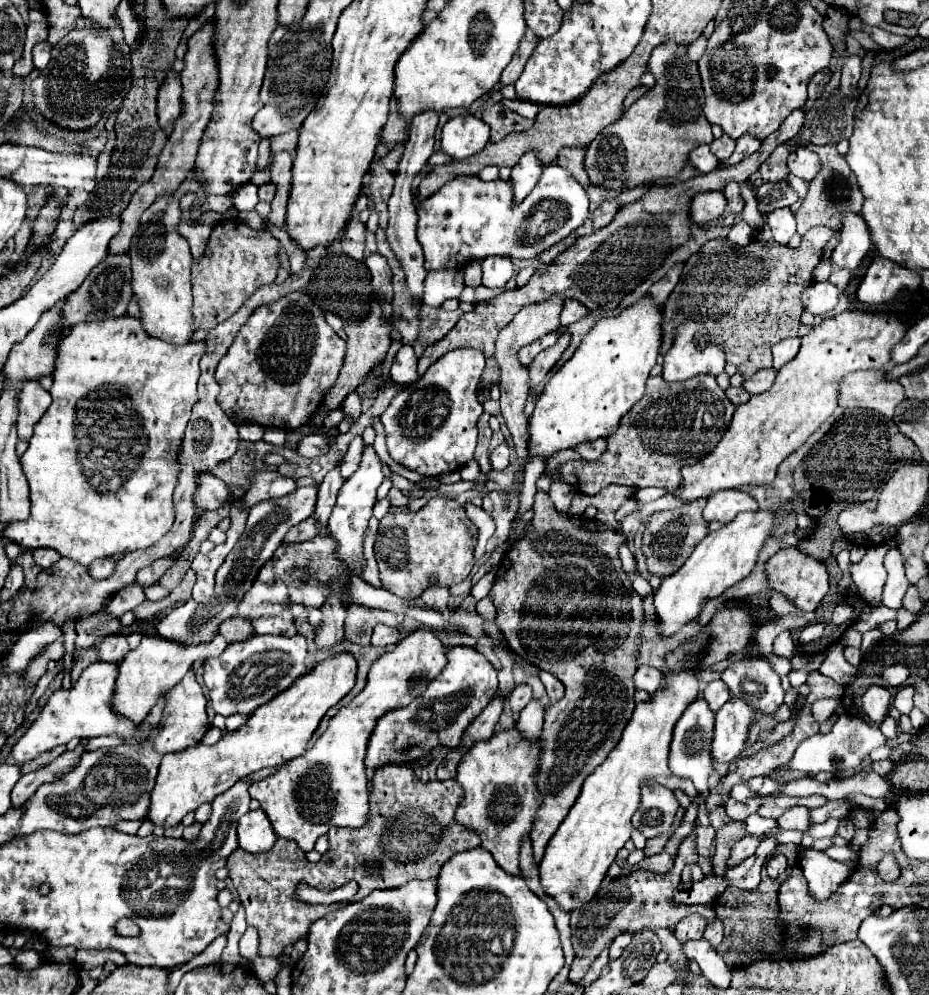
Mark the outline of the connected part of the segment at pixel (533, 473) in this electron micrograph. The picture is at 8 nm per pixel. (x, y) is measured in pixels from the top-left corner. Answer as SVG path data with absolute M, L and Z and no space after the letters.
M535 457L524 467L523 488L520 495L520 505L516 518L520 518L533 506L534 496L537 492L536 482L545 470L545 461Z

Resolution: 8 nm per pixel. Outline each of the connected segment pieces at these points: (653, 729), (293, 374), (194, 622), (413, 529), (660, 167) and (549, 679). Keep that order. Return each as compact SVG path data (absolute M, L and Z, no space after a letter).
M700 631L700 635L682 645L680 651L674 651L666 657L666 663L672 669L670 673L666 673L666 689L654 693L652 701L636 705L620 743L610 751L608 759L600 767L596 767L594 773L584 781L578 801L550 839L538 871L544 893L556 899L560 909L574 911L596 897L608 867L614 863L618 851L630 839L630 819L640 805L642 781L658 781L672 791L684 791L690 801L698 799L694 783L690 779L680 779L668 769L668 751L676 721L680 719L684 709L698 697L700 681L696 679L696 673L700 651L704 651L706 645L708 635Z
M304 291L290 293L270 305L258 307L238 331L228 353L216 367L216 381L222 387L218 405L234 423L256 423L276 429L298 429L320 407L322 395L332 387L342 367L346 343L324 321L324 315L314 307Z
M298 487L292 493L288 493L286 497L266 499L262 503L256 503L248 511L248 523L246 523L244 535L238 539L236 547L230 551L230 555L226 557L226 561L222 563L222 567L216 573L216 587L214 587L216 599L212 603L208 603L206 607L196 605L196 601L188 601L184 605L172 609L156 625L158 635L172 639L176 643L208 643L208 639L212 639L212 635L218 633L220 623L236 615L236 603L240 603L240 599L246 595L248 587L252 587L252 583L256 579L256 571L260 571L260 567L264 567L264 563L268 563L268 559L272 559L274 551L280 547L288 529L292 529L296 523L300 523L312 515L314 505L316 505L316 495L318 495L316 487Z
M434 495L416 513L386 513L380 519L374 545L382 587L402 599L416 599L430 585L430 575L436 575L440 585L462 583L476 563L476 535L472 527L464 509L444 495Z
M674 41L656 47L648 67L656 75L656 87L624 111L618 123L608 125L586 151L584 169L594 187L626 191L654 185L656 179L676 177L692 149L714 141L710 123L702 115L704 91L700 73L696 65L688 63L686 47L678 47Z
M542 671L542 673L540 673L540 681L544 683L546 693L548 693L548 697L550 697L552 703L556 703L560 697L564 697L564 685L562 685L552 673Z

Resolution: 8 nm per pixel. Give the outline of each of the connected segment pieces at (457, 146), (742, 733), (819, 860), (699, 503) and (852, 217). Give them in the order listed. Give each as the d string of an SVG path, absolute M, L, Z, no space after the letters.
M474 115L452 117L442 127L442 151L454 159L468 159L480 153L488 139L490 127Z
M732 697L724 703L724 707L716 713L714 719L714 737L712 737L714 763L728 763L742 753L748 737L748 727L754 715L760 713L746 705L742 699Z
M806 849L800 867L808 881L808 893L816 901L826 901L856 869L857 863L830 859L824 851Z
M696 499L694 503L686 503L672 511L658 511L652 513L648 525L642 535L642 551L646 557L648 571L660 579L676 573L684 561L692 555L692 549L708 535L708 521L702 519L702 509L706 499Z
M844 211L842 227L838 229L838 245L832 251L832 261L846 269L856 269L864 255L868 253L872 241L868 235L868 227L864 225L862 217L854 211Z

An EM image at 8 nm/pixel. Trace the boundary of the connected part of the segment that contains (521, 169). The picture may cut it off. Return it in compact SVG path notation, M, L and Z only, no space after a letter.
M528 151L514 167L512 167L512 175L510 175L510 183L512 183L512 191L514 191L514 203L522 203L524 197L534 189L534 185L540 179L542 167L538 163L538 157L534 151Z

